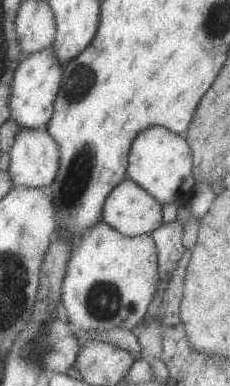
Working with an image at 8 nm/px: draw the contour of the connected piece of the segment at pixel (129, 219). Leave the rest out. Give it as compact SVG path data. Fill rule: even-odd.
M128 178L107 200L104 221L126 236L153 235L166 223L164 205Z

